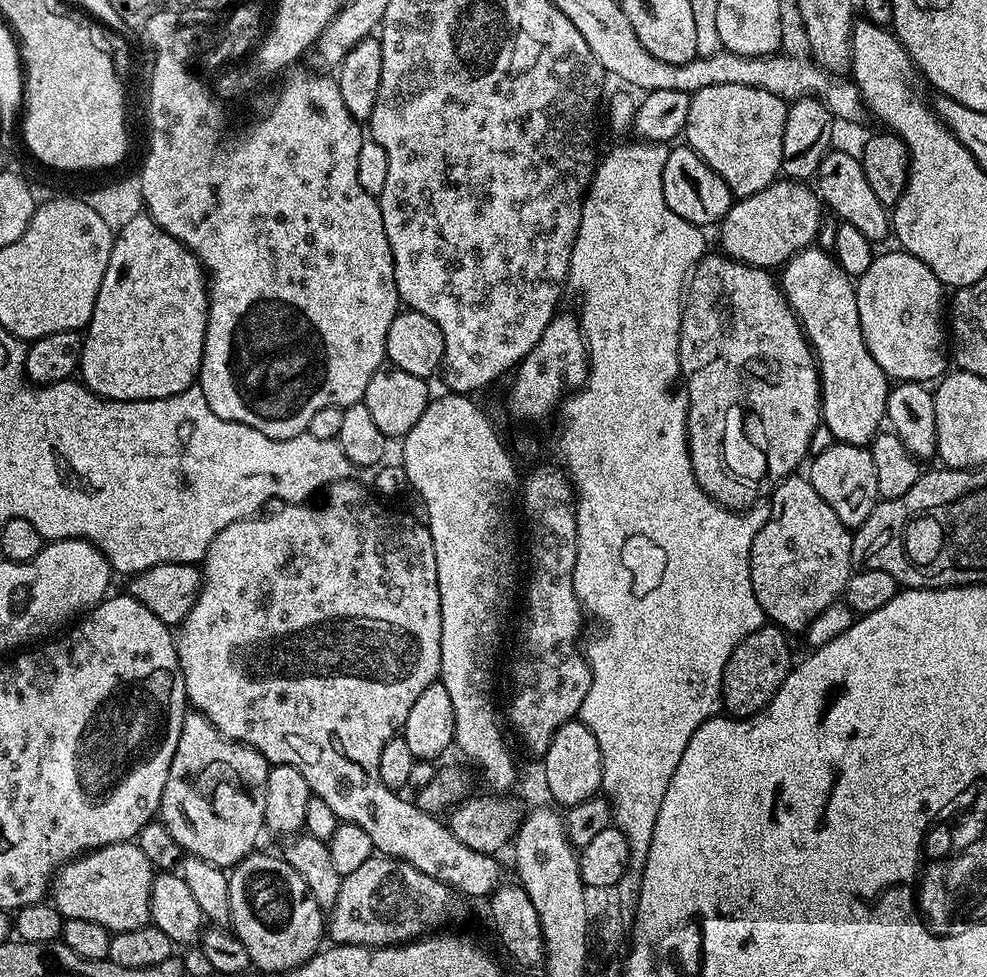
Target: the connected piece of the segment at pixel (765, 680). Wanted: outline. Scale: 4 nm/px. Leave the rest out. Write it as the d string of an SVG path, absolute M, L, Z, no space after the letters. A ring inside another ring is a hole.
M766 622L761 628L754 630L754 634L738 642L734 654L730 654L724 667L722 704L731 715L737 718L752 716L755 712L767 708L794 667L792 652L788 649L788 640L790 640L789 633L771 622Z

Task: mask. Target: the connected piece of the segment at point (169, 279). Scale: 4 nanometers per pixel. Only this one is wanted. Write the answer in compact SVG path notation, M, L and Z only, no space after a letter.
M138 215L115 233L110 262L94 302L94 314L83 333L79 379L107 400L157 400L182 394L197 383L204 357L204 328L208 325L208 289L200 259L182 242L162 230L151 216Z

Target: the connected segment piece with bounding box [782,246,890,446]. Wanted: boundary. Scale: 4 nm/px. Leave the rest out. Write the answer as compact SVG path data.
M819 246L796 253L783 265L783 272L783 296L816 354L816 366L820 370L820 414L823 424L830 428L836 442L871 445L886 420L890 379L871 357L863 341L853 277L840 269L835 255Z

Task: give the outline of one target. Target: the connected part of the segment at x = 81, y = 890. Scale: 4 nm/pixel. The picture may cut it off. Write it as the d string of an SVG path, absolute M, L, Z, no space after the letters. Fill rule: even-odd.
M125 842L95 848L77 856L64 865L54 877L50 889L51 899L65 920L86 918L86 922L98 922L109 932L125 932L149 927L150 890L154 869L139 843Z

